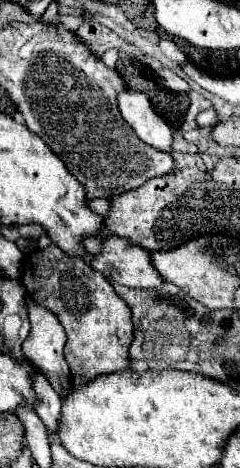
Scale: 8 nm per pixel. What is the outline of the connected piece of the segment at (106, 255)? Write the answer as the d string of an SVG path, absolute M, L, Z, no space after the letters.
M108 234L104 236L84 236L82 246L86 250L86 260L90 266L94 266L98 272L102 272L112 284L122 284L128 288L160 288L162 278L158 272L154 272L154 266L150 262L150 252L144 248L138 248L130 244L126 238L118 238Z

